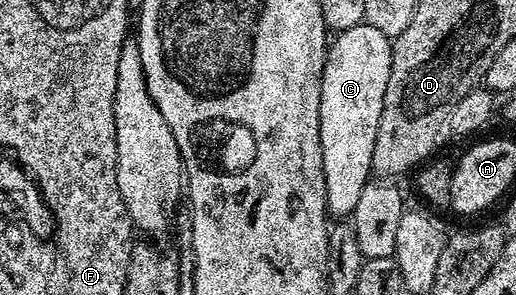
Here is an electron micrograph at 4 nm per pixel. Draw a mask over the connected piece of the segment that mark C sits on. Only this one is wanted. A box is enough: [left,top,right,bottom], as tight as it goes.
[321,22,392,218]

